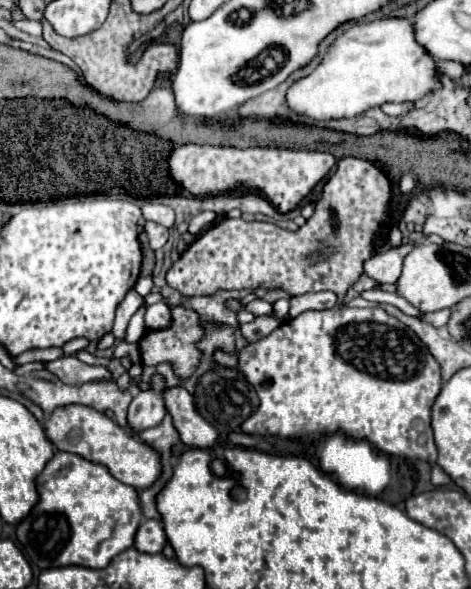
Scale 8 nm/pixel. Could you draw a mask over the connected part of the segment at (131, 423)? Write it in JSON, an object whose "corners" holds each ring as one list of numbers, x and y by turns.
{"corners":[[156,374,152,380,152,388,140,390,138,396,134,396,134,400,128,408,128,424,126,424,126,428,132,434,140,434,142,430,160,424,160,420,166,414,166,408,162,402,164,388,166,388,164,378]]}

